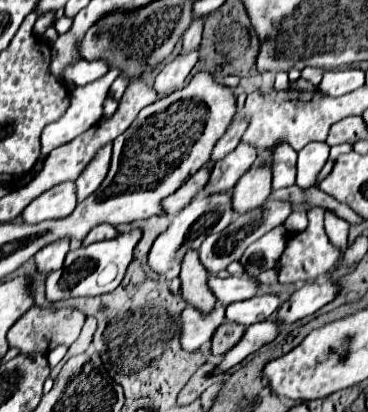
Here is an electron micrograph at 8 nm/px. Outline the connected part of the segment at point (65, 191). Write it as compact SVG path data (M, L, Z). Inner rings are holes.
M65 181L45 191L33 203L29 203L29 207L25 207L21 217L25 223L41 223L45 219L63 219L73 213L75 205L77 205L75 183Z

